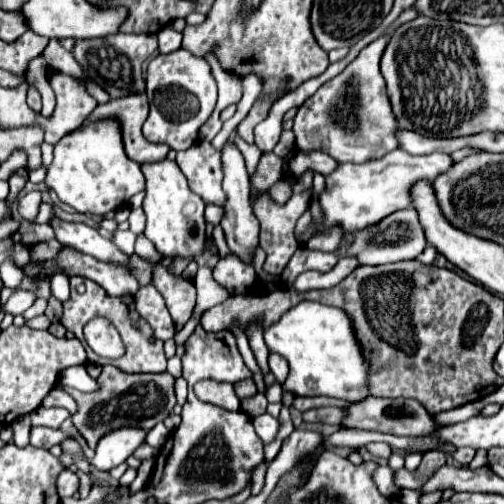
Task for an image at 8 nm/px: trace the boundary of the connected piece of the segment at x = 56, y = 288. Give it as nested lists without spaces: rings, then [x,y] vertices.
[[[56,274],[52,278],[52,294],[60,302],[66,302],[70,298],[70,286],[68,286],[68,276],[66,274]]]

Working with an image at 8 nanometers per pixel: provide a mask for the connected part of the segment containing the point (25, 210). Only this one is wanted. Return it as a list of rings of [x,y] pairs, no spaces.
[[[28,192],[22,198],[18,198],[18,212],[24,220],[32,222],[38,214],[38,206],[40,206],[40,192]]]

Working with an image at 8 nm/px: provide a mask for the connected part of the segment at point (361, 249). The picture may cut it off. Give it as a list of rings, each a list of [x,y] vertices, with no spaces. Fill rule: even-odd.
[[[406,208],[406,210],[398,210],[398,212],[390,214],[390,216],[386,216],[380,224],[358,232],[354,236],[354,244],[352,246],[340,244],[338,256],[340,258],[356,256],[360,260],[360,264],[376,266],[376,264],[388,264],[388,262],[416,258],[424,248],[426,248],[426,238],[424,238],[422,226],[418,222],[418,216],[416,216],[416,212],[412,208]]]

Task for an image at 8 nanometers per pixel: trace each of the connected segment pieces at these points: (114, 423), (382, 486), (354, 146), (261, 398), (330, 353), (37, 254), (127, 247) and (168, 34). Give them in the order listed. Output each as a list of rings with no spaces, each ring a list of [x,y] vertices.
[[[104,366],[98,378],[100,390],[84,394],[80,390],[70,390],[70,396],[77,402],[78,410],[71,415],[74,426],[86,438],[90,448],[96,448],[96,442],[110,430],[120,426],[140,426],[150,430],[162,422],[174,408],[174,376],[170,372],[160,374],[126,374],[114,366]]]
[[[379,466],[373,473],[373,480],[380,493],[386,497],[394,497],[400,492],[394,484],[394,471],[389,466]]]
[[[382,36],[368,44],[354,62],[338,76],[328,80],[310,96],[294,116],[294,134],[298,148],[322,150],[342,162],[362,164],[378,160],[398,148],[398,124],[386,96],[386,82],[380,74],[380,58],[390,36]]]
[[[258,392],[258,394],[252,396],[252,398],[242,400],[242,410],[244,410],[248,416],[252,416],[252,418],[264,414],[264,412],[266,412],[266,406],[268,406],[268,400],[266,400],[266,396],[264,396],[262,392]]]
[[[304,300],[284,312],[278,322],[264,328],[264,342],[272,354],[280,354],[290,366],[290,374],[282,384],[286,392],[292,392],[294,396],[334,396],[348,402],[356,402],[358,398],[368,396],[366,360],[362,358],[362,350],[354,338],[352,320],[348,318],[348,314],[344,314],[344,310]]]
[[[51,239],[32,249],[31,260],[36,262],[52,260],[63,248],[64,246],[56,239]]]
[[[116,230],[114,244],[116,244],[122,252],[126,252],[126,254],[134,254],[134,242],[136,242],[136,236],[134,236],[130,230],[126,230],[126,232]]]
[[[160,30],[158,32],[158,40],[160,40],[160,54],[170,54],[174,50],[180,48],[182,42],[182,34],[176,30]]]

